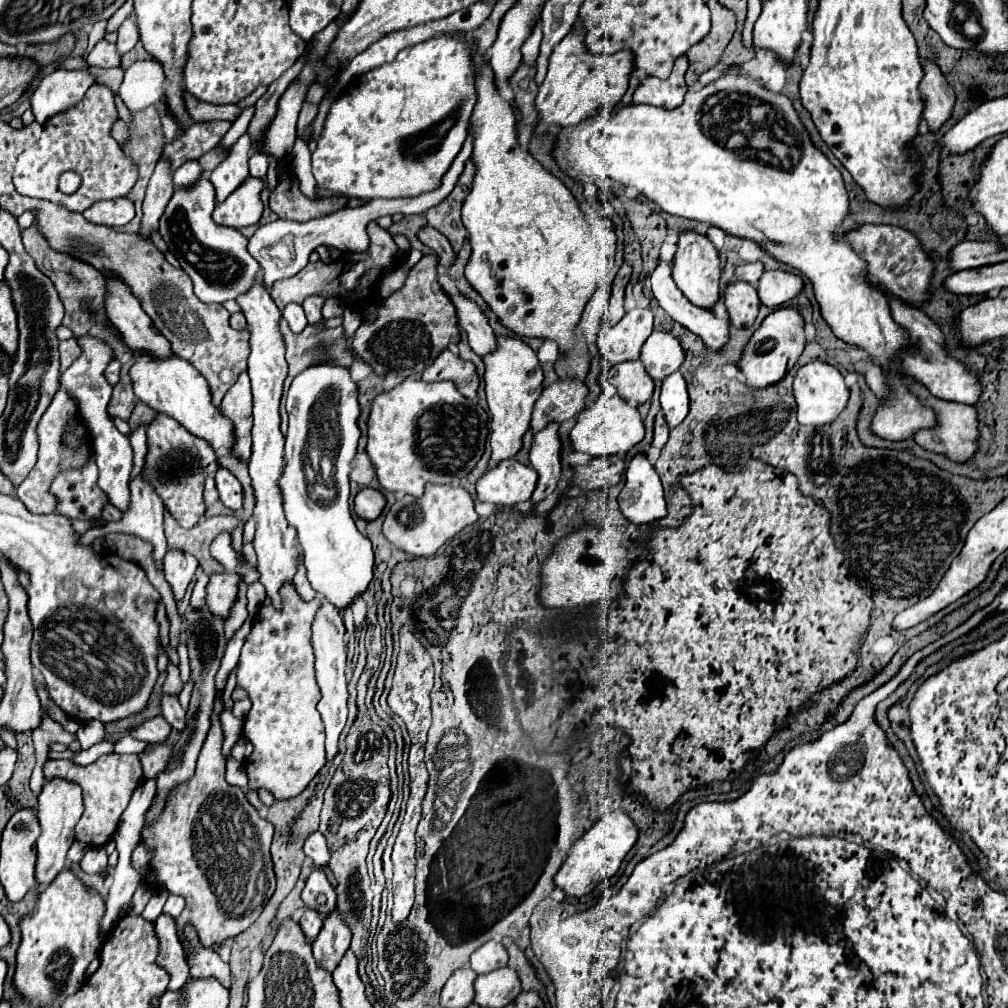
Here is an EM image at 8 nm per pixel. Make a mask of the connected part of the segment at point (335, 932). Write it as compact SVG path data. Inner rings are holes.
M333 909L323 919L323 927L317 939L313 941L313 957L325 971L331 973L335 965L339 965L339 957L343 957L349 943L351 943L351 931L337 913L337 909Z

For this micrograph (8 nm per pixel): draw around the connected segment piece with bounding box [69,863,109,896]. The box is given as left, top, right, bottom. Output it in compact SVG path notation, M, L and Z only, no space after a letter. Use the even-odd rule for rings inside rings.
M73 863L73 865L69 865L79 877L81 877L81 881L83 881L88 887L95 889L99 894L106 896L109 893L108 888L104 884L104 880L97 874L89 875L87 873L83 873L81 869L79 869L79 865L77 863Z

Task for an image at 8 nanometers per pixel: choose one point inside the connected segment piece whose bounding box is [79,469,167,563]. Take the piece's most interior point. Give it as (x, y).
(145, 519)

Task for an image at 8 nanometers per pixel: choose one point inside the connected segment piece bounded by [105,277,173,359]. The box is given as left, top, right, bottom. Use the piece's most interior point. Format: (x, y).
(123, 309)

